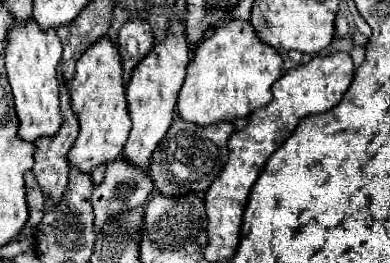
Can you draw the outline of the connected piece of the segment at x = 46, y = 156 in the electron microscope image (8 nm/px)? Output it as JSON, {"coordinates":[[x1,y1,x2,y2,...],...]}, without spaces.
{"coordinates":[[64,85,60,87,60,103,64,123,56,137,36,141,32,167,32,173,38,179,44,197,48,197,54,205,62,201,68,183,68,151,72,149,72,143,78,135,78,119,70,107,70,95]]}

